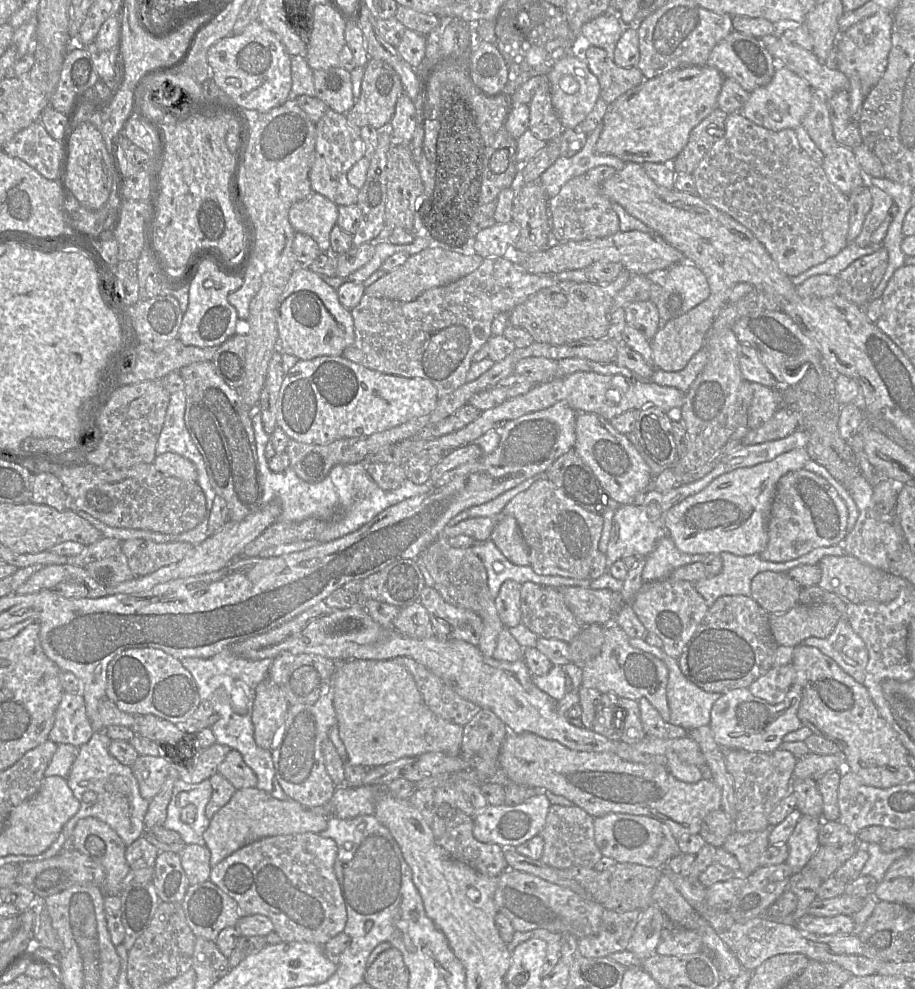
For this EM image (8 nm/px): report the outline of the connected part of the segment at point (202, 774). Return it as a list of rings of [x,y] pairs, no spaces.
[[[224,744],[213,745],[197,750],[191,762],[186,763],[186,780],[190,783],[199,783],[209,779],[218,772],[218,766],[231,748]]]

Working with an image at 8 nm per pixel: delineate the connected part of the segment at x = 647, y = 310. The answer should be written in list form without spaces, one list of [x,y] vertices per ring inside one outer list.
[[[650,300],[628,304],[624,307],[626,324],[640,331],[647,340],[653,340],[662,327],[658,309]]]

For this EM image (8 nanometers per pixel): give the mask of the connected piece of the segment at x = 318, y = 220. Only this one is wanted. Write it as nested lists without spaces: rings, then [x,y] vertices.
[[[313,192],[308,198],[293,204],[288,217],[296,233],[310,236],[321,252],[331,251],[330,233],[338,219],[335,203]]]

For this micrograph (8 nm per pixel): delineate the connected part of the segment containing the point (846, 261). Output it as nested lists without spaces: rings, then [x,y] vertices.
[[[849,243],[837,255],[828,258],[823,263],[813,266],[795,277],[790,277],[791,282],[795,286],[798,286],[801,283],[805,282],[808,278],[815,275],[826,274],[837,276],[840,272],[845,270],[853,261],[862,256],[874,253],[877,248],[878,246],[874,246],[873,244],[866,247],[859,247],[854,243]]]

